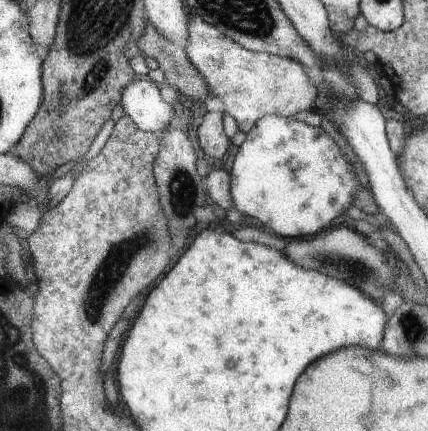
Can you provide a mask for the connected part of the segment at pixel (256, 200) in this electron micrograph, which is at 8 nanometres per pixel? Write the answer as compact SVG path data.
M268 115L248 132L239 146L231 174L231 195L235 209L244 216L260 220L263 228L281 237L314 236L334 218L344 214L359 194L360 180L341 146L322 128L310 126L294 117Z

